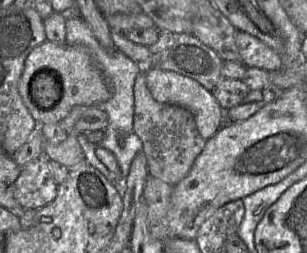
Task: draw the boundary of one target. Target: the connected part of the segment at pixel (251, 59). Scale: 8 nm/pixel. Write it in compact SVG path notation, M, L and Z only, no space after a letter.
M236 30L235 42L241 55L242 64L246 67L255 67L269 72L278 71L281 68L280 56L258 38Z

